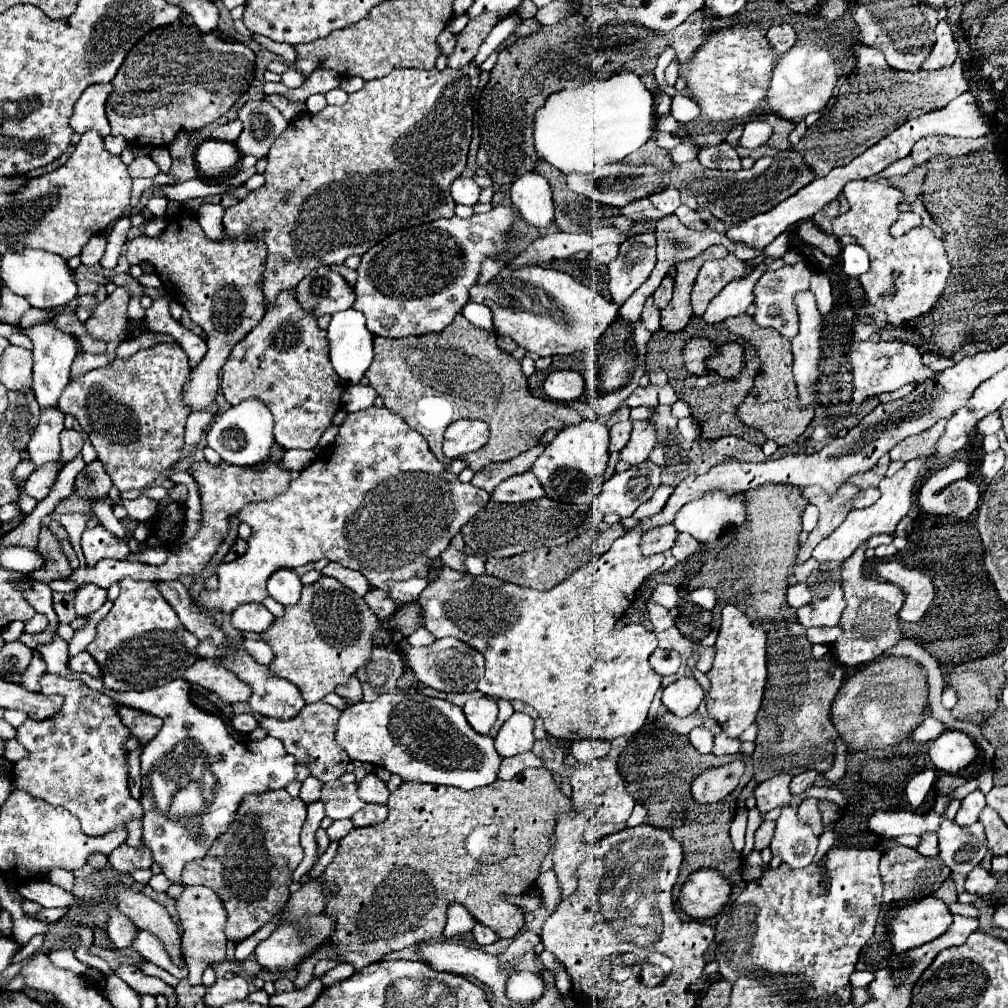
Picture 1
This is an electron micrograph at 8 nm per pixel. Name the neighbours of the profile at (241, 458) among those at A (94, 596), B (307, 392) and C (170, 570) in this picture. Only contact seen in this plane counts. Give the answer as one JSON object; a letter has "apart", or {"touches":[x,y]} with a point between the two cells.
{"A":"apart","B":{"touches":[267,408]},"C":{"touches":[248,465]}}

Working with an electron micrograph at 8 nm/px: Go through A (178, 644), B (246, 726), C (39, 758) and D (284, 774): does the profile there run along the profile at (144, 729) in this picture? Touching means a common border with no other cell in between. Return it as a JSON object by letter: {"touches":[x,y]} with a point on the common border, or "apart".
{"A":"apart","B":"apart","C":{"touches":[122,722]},"D":{"touches":[147,714]}}

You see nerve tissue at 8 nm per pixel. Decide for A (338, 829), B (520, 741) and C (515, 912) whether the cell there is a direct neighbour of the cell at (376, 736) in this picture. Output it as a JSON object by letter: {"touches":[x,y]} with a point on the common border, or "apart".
{"A":"apart","B":{"touches":[496,750]},"C":{"touches":[450,785]}}

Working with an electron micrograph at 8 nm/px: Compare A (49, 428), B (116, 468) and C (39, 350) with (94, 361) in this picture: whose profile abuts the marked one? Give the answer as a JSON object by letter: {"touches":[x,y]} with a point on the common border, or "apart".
{"A":"apart","B":{"touches":[91,370]},"C":{"touches":[72,364]}}

